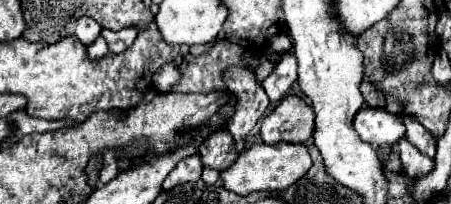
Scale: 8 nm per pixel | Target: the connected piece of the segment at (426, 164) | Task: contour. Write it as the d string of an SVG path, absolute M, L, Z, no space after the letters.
M402 138L398 144L398 152L400 152L400 160L402 160L402 168L404 172L411 178L420 178L426 176L434 168L434 160L416 152L416 148Z

